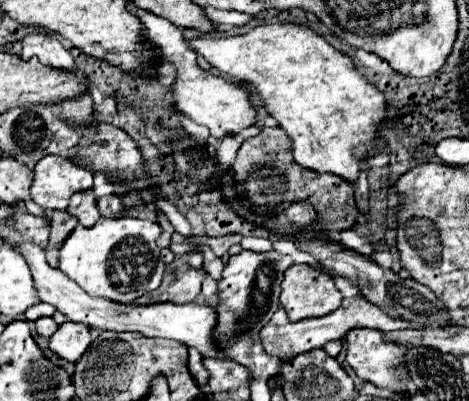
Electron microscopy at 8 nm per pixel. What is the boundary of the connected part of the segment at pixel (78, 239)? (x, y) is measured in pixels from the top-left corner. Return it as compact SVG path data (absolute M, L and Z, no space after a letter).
M102 217L92 229L78 225L60 249L60 269L88 295L104 297L114 303L134 303L162 283L166 265L160 257L160 247L156 245L160 231L160 225L154 221L130 217Z

